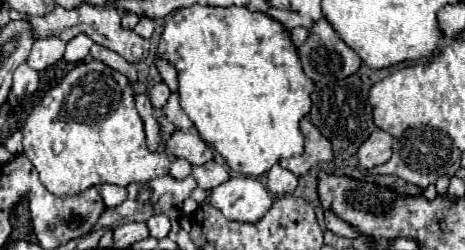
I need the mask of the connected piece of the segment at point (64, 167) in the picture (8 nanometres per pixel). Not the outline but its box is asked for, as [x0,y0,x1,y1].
[23,59,169,197]

